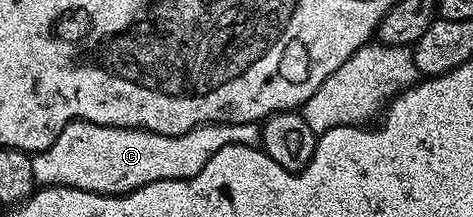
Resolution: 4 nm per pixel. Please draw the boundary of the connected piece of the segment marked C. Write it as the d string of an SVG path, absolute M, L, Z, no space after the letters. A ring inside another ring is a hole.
M72 120L59 134L59 138L55 138L51 146L47 146L47 150L33 156L33 178L41 186L78 188L84 192L94 192L104 196L122 196L139 190L151 182L191 178L199 174L199 170L203 170L203 166L207 166L207 162L211 162L211 158L215 158L215 154L219 154L223 146L256 145L260 139L261 130L257 124L200 124L199 127L187 130L178 136L168 136L149 132L145 128L112 128L102 124L92 124L86 120Z

